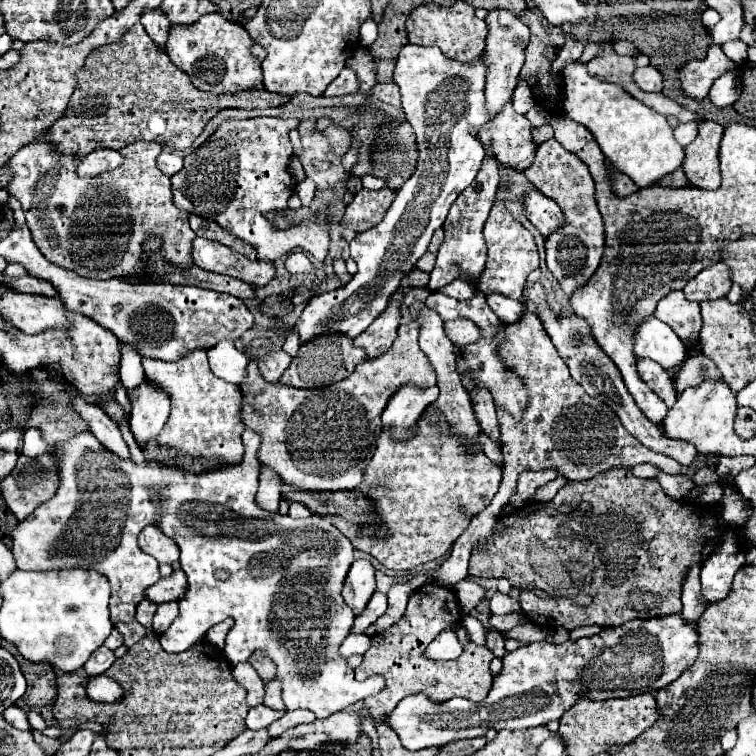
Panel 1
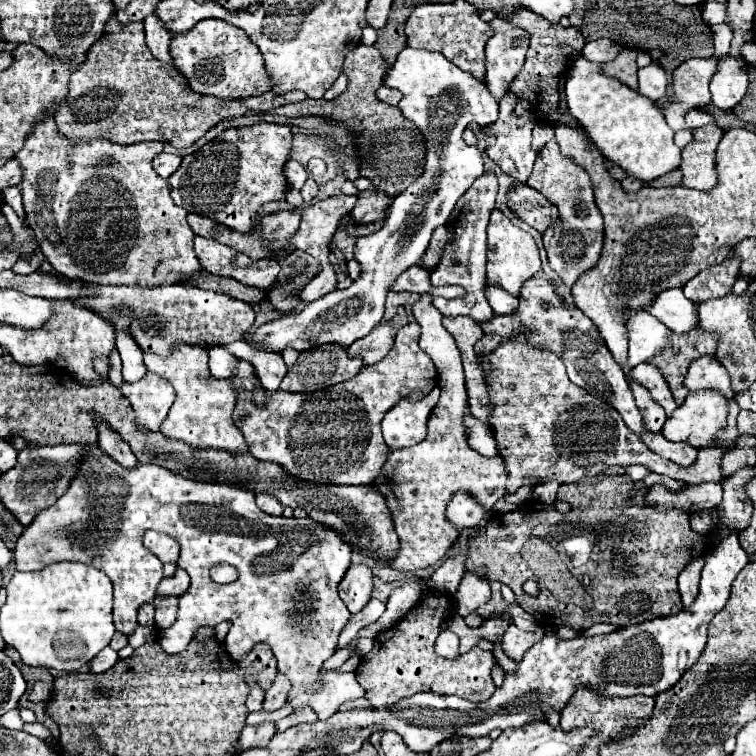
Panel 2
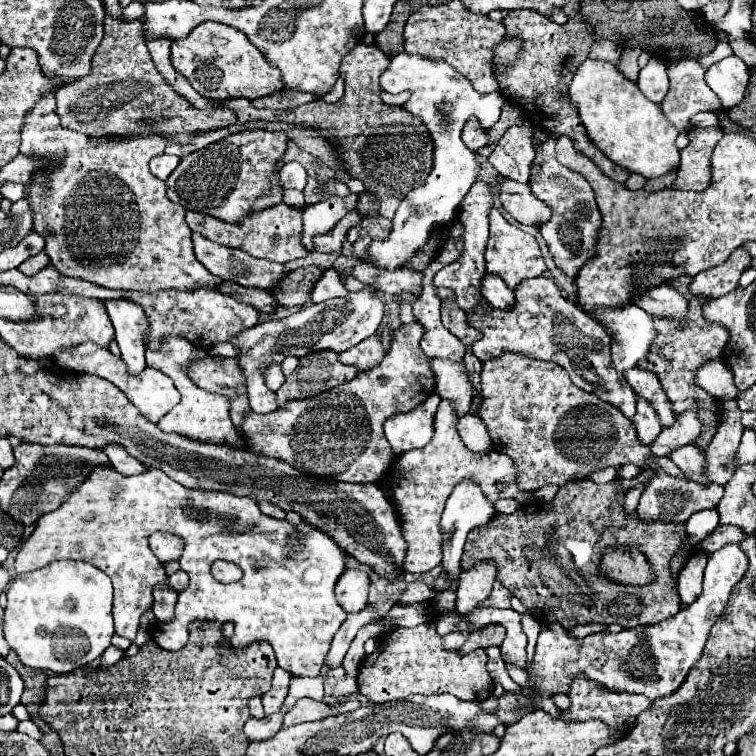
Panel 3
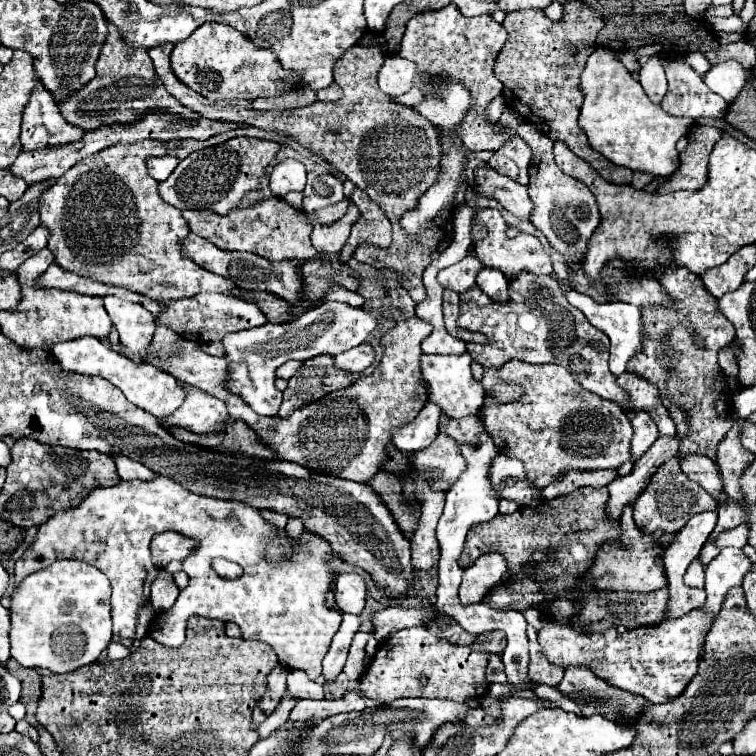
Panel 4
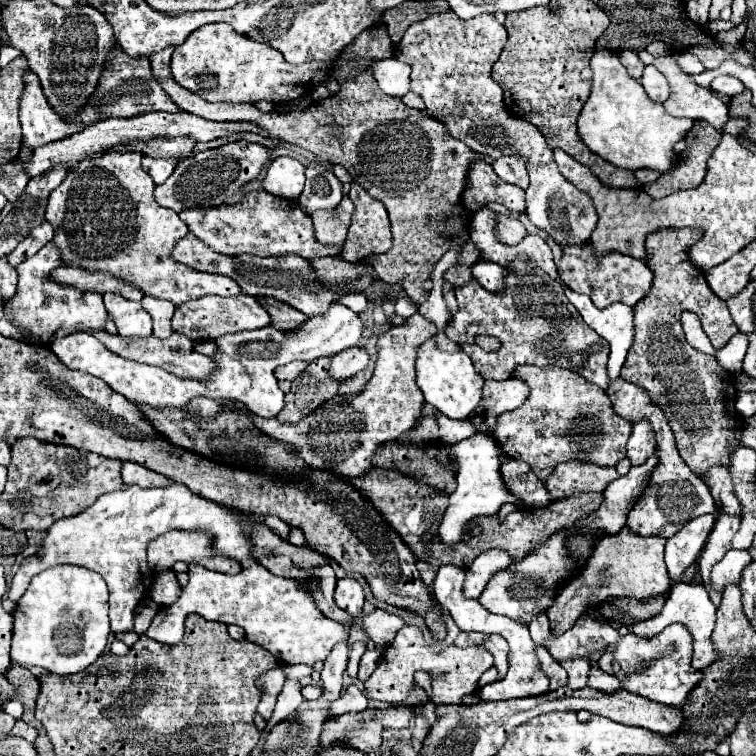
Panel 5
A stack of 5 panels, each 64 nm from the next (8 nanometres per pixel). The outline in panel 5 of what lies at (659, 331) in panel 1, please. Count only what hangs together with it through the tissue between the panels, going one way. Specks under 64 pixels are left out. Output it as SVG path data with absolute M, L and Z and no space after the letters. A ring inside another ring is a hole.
M566 288L568 300L576 306L584 322L598 332L604 340L610 344L610 356L608 356L608 376L614 380L620 376L620 368L626 360L626 354L630 350L632 338L634 338L634 314L632 308L626 304L612 304L606 310L598 310L590 296L578 294L570 288Z

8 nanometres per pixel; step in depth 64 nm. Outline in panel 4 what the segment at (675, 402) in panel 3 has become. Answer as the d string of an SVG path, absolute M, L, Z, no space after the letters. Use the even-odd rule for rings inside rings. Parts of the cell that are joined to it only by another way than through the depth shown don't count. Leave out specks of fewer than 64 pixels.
M668 264L666 268L658 268L658 282L674 304L640 308L644 346L630 360L626 372L636 374L658 388L658 396L670 412L678 436L682 436L680 456L702 454L714 460L714 452L732 424L728 416L732 412L732 396L722 384L724 374L718 366L716 354L736 338L736 330L720 312L718 298L706 292L698 274L692 274L684 266ZM696 338L706 342L704 350L694 344Z

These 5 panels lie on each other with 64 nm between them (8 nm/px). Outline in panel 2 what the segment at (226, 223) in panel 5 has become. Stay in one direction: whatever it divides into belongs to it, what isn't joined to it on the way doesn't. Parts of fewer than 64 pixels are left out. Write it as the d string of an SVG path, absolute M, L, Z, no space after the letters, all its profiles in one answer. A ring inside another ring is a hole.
M280 210L276 214L268 214L268 216L261 216L259 219L259 227L254 232L248 232L248 234L242 234L242 232L236 232L232 228L226 228L224 224L218 224L206 216L198 216L198 214L188 214L188 224L190 228L194 230L194 234L198 236L204 236L204 238L210 238L210 240L216 240L220 244L226 244L234 250L240 250L244 252L246 256L250 256L252 260L269 259L273 258L280 260L288 254L294 252L294 248L290 246L290 238L296 234L298 230L298 224L300 224L300 214L298 212L290 212L290 210Z

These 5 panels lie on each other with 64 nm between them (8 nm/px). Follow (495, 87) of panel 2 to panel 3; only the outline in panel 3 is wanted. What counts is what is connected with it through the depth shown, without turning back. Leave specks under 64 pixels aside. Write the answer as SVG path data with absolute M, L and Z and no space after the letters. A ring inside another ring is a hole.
M504 38L492 52L494 52L494 66L496 68L500 64L510 64L510 60L514 60L514 56L518 56L518 52L520 52L520 40Z

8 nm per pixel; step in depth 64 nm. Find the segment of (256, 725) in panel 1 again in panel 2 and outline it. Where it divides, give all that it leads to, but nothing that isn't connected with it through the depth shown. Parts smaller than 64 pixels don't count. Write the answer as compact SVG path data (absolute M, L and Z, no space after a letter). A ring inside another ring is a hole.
M286 704L284 708L280 708L280 710L276 710L274 714L272 712L252 712L250 716L248 716L248 724L260 724L260 722L278 722L280 718L284 718L284 716L288 716L292 712L292 706L290 704Z

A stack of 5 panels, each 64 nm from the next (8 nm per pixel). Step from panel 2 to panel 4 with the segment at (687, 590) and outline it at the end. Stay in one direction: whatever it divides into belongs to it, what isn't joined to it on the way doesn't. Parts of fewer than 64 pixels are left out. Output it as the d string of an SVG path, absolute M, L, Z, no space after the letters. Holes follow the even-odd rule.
M698 558L688 566L686 576L684 576L684 584L692 586L692 588L704 588L704 568L700 566Z

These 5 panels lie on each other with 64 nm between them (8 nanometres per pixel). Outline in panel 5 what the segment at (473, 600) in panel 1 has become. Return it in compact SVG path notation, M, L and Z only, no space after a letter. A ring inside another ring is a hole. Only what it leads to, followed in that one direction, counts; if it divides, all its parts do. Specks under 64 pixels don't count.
M492 548L482 552L466 570L466 582L464 582L464 594L468 598L478 598L490 580L490 576L502 568L508 568L512 562L510 554L502 548Z

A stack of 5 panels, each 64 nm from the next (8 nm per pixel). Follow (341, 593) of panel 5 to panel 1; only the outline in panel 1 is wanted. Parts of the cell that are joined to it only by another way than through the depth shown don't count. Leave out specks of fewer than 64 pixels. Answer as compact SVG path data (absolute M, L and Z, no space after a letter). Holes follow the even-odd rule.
M356 560L348 570L348 576L342 586L344 602L358 616L366 608L374 590L376 590L376 580L374 580L372 564L368 560Z

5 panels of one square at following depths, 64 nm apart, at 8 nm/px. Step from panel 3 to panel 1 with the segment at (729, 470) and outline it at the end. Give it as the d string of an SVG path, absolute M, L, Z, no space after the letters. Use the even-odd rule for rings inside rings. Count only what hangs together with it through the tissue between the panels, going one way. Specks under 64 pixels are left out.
M524 316L516 326L510 328L512 332L504 336L502 344L498 346L498 356L506 368L510 368L526 386L528 390L528 404L522 412L522 420L512 416L506 410L498 410L498 426L500 426L500 440L502 440L502 456L504 456L504 480L500 484L498 494L494 496L492 504L476 514L462 536L454 542L450 556L438 568L436 582L454 588L460 580L468 576L468 560L472 548L486 540L494 532L494 520L500 514L500 508L508 502L508 498L516 492L518 474L522 470L556 470L566 480L588 480L598 472L616 468L616 466L636 466L636 464L654 464L666 474L686 474L692 478L696 486L714 484L718 482L716 468L706 462L706 454L698 454L692 466L682 466L668 456L656 454L650 448L642 446L622 424L620 418L612 408L604 402L588 396L580 384L576 384L558 356L554 344L546 336L538 318Z

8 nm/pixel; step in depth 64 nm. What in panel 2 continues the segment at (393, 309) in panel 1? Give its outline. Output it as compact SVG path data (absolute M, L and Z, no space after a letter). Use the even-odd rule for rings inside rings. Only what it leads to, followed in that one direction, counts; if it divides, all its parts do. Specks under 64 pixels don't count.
M378 324L378 328L374 328L374 332L370 332L366 338L356 340L350 348L348 348L348 356L360 358L364 366L376 364L380 362L392 348L394 344L394 330L390 324Z

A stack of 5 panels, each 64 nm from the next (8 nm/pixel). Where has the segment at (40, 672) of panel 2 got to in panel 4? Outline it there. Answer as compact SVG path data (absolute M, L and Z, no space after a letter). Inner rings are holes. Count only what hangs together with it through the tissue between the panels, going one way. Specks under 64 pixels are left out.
M12 658L8 660L6 668L10 670L12 676L16 676L16 678L22 682L22 696L20 696L20 702L28 708L28 716L32 718L32 714L34 714L34 710L36 710L36 704L38 704L38 698L40 698L40 690L42 690L40 674L38 674L36 670L30 670L30 668L20 666L20 664L14 662Z

